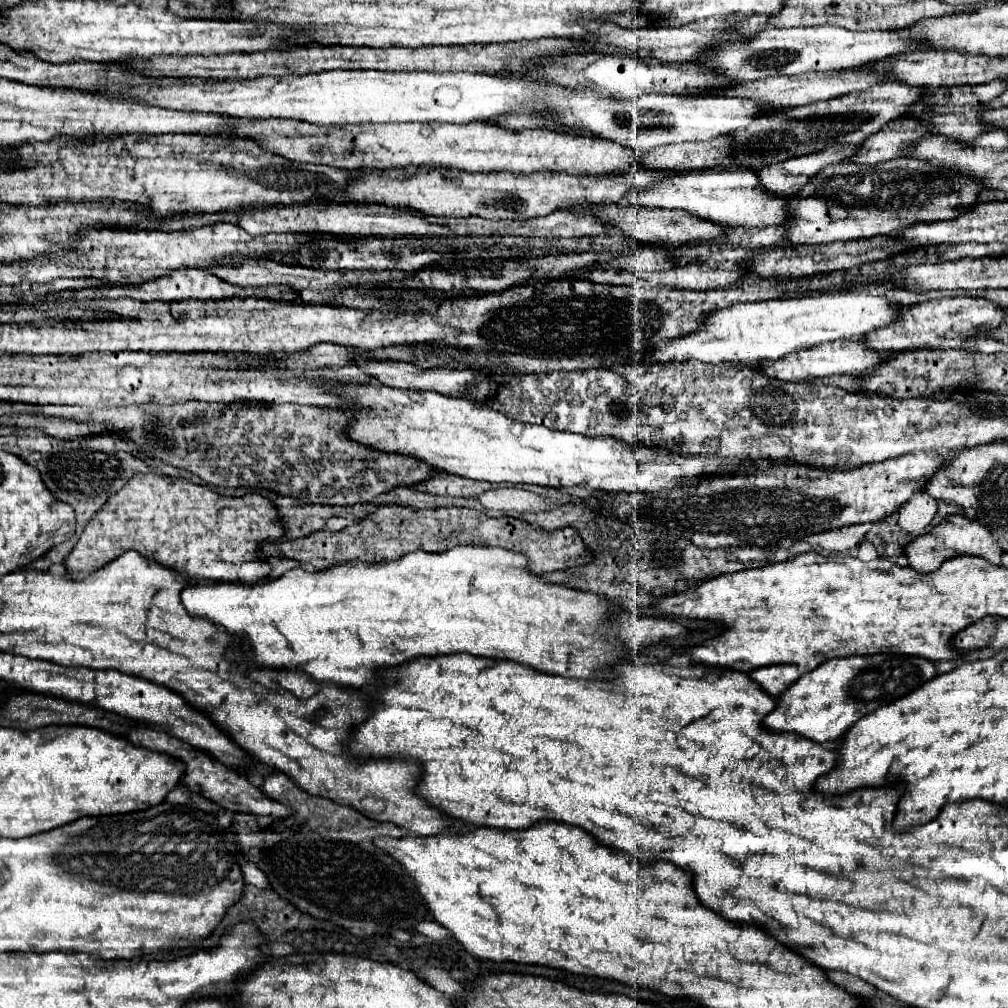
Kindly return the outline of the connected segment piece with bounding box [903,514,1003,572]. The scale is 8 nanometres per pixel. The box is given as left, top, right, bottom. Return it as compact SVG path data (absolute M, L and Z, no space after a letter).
M947 516L943 522L939 522L931 532L925 532L921 536L915 536L911 542L905 544L903 548L905 556L909 558L909 566L915 568L917 572L933 572L943 564L949 556L959 556L959 554L969 554L969 556L979 556L985 558L989 564L999 564L1001 562L1001 548L993 540L991 532L981 526L975 520L967 520L965 516Z

